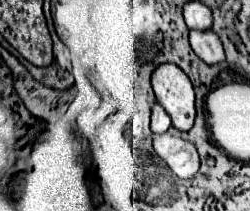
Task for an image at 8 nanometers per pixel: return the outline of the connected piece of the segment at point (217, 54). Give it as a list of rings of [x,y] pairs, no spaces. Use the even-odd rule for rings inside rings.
[[[191,30],[189,42],[191,42],[193,52],[195,52],[205,64],[219,64],[219,62],[225,60],[225,52],[223,52],[221,40],[219,40],[219,36],[217,36],[213,30],[205,30],[205,32]]]

